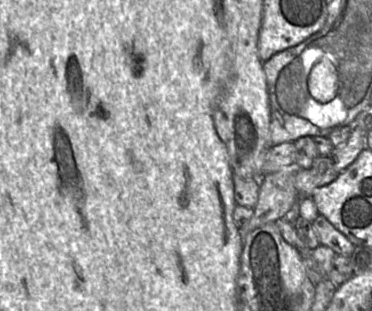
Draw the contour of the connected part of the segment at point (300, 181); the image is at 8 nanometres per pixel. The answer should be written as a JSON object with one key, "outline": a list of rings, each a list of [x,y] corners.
{"outline":[[[330,155],[318,156],[310,167],[298,170],[295,187],[300,197],[311,197],[316,189],[331,183],[338,175]]]}

